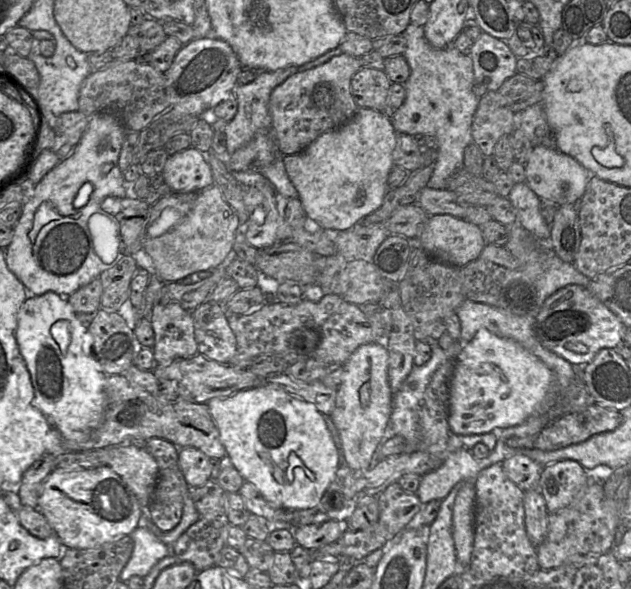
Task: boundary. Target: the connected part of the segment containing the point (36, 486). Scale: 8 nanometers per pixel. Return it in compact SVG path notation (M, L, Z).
M44 454L24 472L18 485L22 506L37 509L44 483L55 469L55 458L53 454Z

